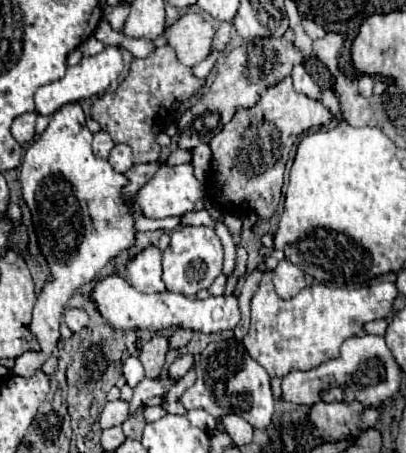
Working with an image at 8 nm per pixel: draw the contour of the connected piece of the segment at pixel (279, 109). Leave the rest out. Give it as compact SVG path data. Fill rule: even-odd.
M284 78L276 86L270 86L254 108L240 108L234 118L218 132L208 146L212 148L210 182L218 184L218 192L212 194L212 202L220 208L234 206L246 212L254 212L260 220L268 220L278 210L284 166L290 148L298 136L310 128L326 126L332 114L322 102L306 98L294 92L292 78Z

